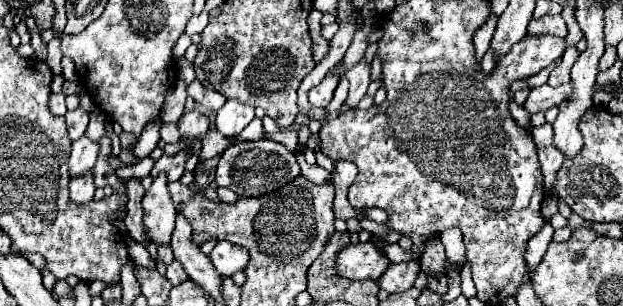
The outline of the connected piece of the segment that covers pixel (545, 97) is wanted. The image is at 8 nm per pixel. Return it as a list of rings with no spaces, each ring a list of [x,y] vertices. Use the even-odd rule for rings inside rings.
[[[542,85],[542,87],[534,87],[530,89],[530,95],[526,99],[526,103],[522,105],[530,115],[540,113],[540,111],[548,111],[550,107],[560,105],[564,99],[568,99],[572,93],[572,85],[560,85],[560,87],[550,87],[550,85]]]

